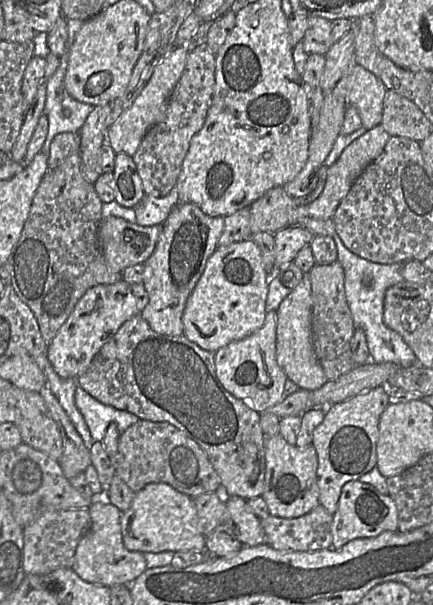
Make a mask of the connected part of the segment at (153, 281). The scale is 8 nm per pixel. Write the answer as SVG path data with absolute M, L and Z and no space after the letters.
M192 203L176 204L161 225L161 233L152 255L143 263L143 286L149 301L140 315L157 333L184 335L182 315L187 300L200 279L208 259L218 248L225 217L206 215Z

